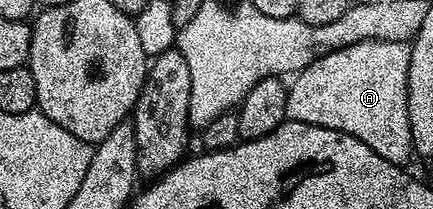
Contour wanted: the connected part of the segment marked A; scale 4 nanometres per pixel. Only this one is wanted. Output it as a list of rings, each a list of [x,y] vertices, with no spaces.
[[[367,40],[365,42],[355,42],[351,46],[343,46],[343,50],[335,50],[331,54],[323,54],[318,56],[315,62],[311,62],[311,66],[307,66],[302,72],[296,73],[292,77],[291,83],[288,85],[289,97],[287,98],[287,117],[295,122],[307,122],[311,126],[323,126],[331,130],[339,130],[343,134],[351,134],[355,138],[359,138],[359,142],[363,142],[370,146],[380,157],[387,158],[392,164],[408,165],[408,160],[414,155],[413,135],[411,134],[411,126],[409,125],[409,67],[411,66],[411,47],[406,41],[385,42],[383,40]]]

